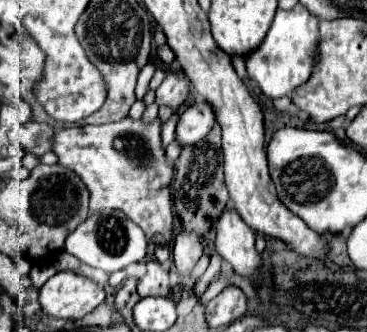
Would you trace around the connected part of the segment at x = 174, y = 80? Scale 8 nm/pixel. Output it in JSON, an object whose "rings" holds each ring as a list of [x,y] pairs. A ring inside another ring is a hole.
{"rings":[[[167,73],[165,81],[159,85],[159,89],[155,91],[155,103],[161,107],[161,105],[167,105],[171,109],[179,109],[187,95],[189,95],[189,81],[183,79],[181,75],[177,73]]]}

